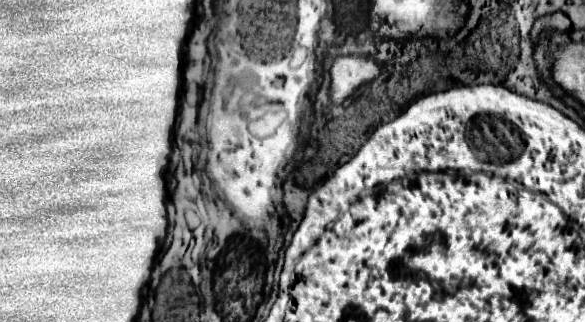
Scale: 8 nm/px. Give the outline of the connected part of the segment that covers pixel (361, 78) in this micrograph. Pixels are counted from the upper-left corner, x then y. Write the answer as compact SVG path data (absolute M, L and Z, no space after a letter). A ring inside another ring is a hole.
M361 54L337 56L331 64L329 74L329 100L333 106L339 106L349 96L353 96L361 86L373 82L381 74L381 64L375 58Z

